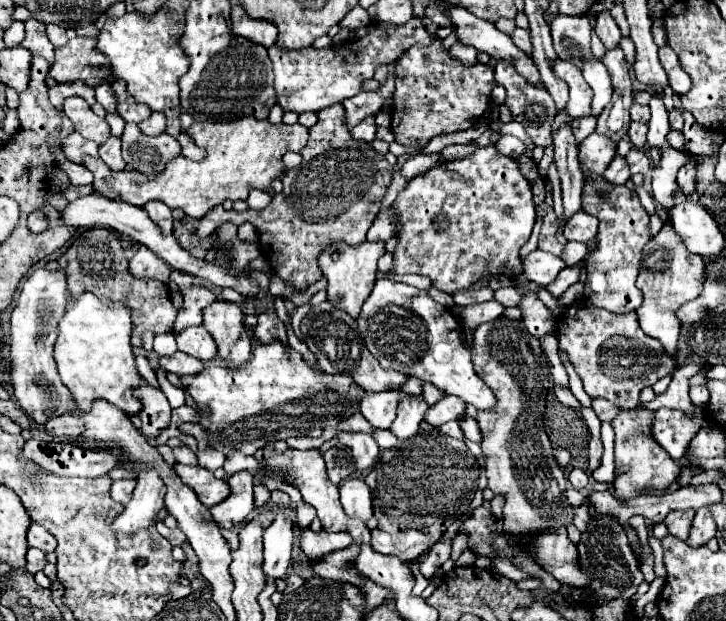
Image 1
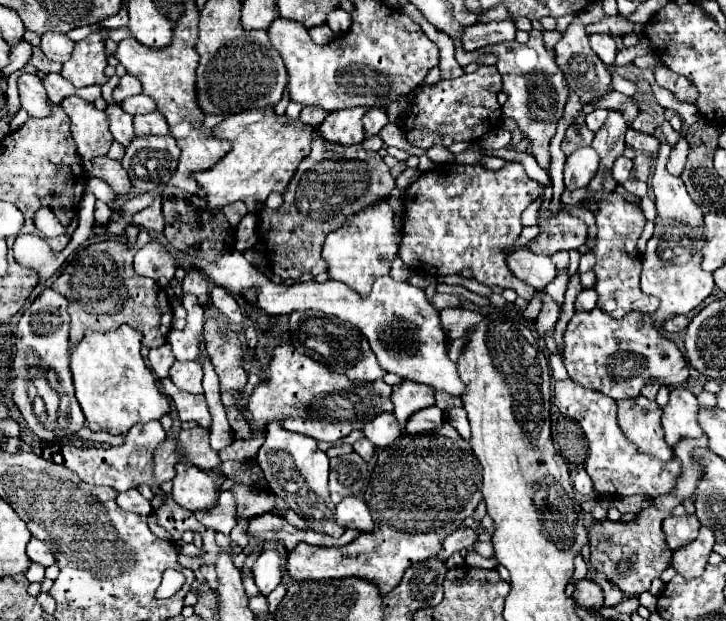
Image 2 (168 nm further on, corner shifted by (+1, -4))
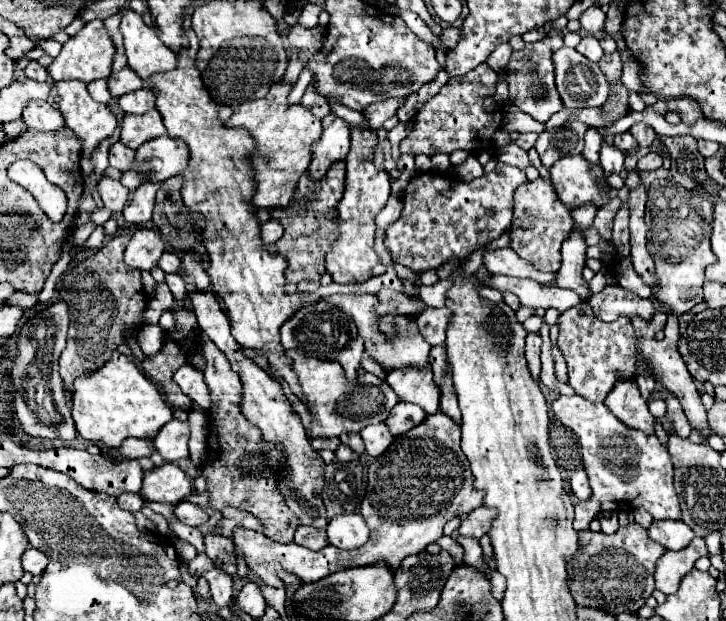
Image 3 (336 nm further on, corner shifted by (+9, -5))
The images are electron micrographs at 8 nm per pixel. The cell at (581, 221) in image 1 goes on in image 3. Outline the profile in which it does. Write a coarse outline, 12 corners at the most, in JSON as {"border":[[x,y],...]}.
{"border":[[544,178],[514,194],[512,248],[538,270],[560,268],[574,228]]}

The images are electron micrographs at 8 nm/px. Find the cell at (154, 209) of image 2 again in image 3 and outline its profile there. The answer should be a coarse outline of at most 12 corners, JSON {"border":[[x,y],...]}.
{"border":[[142,184],[122,210],[128,224],[152,220],[158,184]]}

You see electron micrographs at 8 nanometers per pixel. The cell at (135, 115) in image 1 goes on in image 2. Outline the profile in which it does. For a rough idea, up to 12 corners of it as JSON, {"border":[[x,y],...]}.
{"border":[[140,93],[124,99],[122,109],[130,115],[156,111],[156,101]]}

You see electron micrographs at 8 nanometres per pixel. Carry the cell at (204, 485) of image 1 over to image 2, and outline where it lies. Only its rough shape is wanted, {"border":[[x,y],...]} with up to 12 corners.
{"border":[[176,465],[172,499],[188,509],[216,505],[216,481],[190,465]]}

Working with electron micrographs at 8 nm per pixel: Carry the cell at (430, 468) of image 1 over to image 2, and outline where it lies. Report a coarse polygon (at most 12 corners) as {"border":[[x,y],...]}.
{"border":[[460,433],[400,435],[364,493],[374,535],[298,543],[294,581],[362,577],[390,593],[436,557],[480,495]]}

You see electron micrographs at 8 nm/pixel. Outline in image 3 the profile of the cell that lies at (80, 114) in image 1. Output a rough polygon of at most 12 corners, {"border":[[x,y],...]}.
{"border":[[54,82],[48,102],[82,142],[82,158],[112,136],[114,114],[84,82]]}

